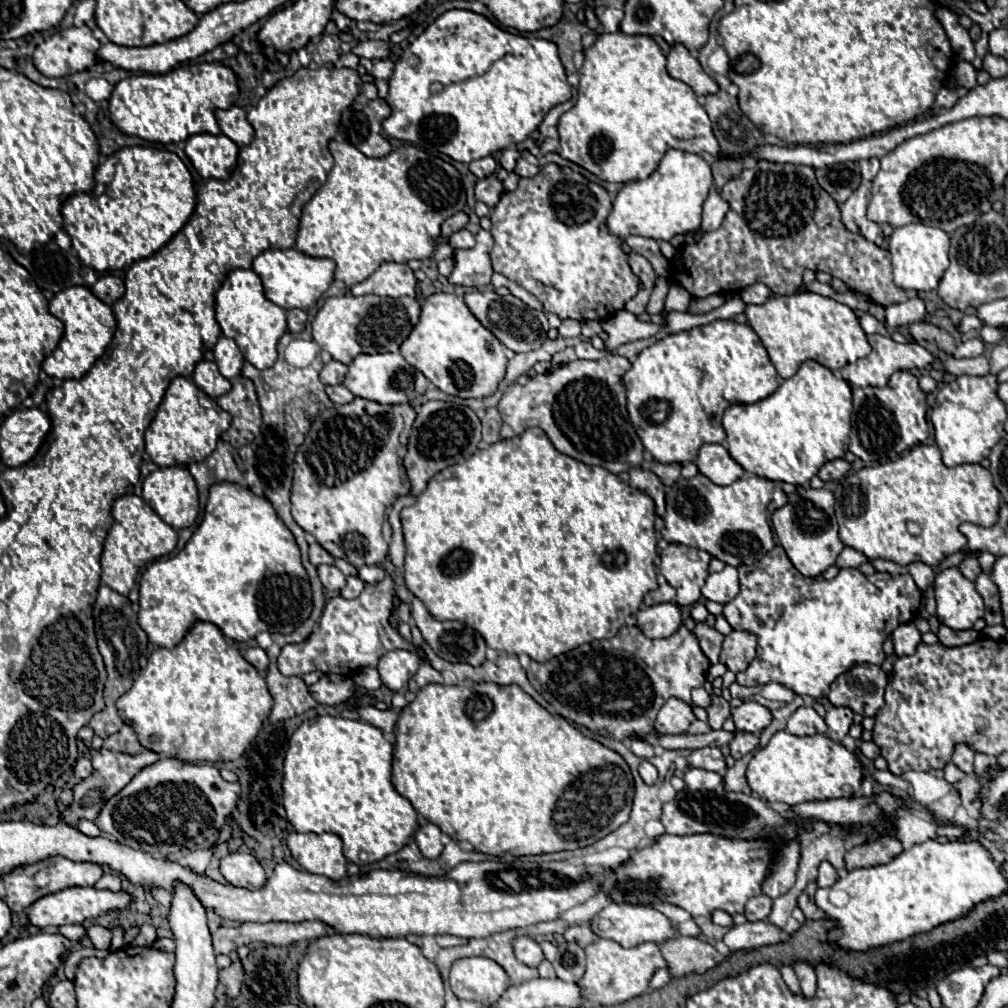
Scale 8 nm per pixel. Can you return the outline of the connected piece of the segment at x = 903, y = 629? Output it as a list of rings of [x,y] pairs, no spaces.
[[[900,624],[894,632],[894,652],[896,656],[910,656],[916,652],[918,644],[920,644],[920,632],[916,630],[916,626],[910,624]]]

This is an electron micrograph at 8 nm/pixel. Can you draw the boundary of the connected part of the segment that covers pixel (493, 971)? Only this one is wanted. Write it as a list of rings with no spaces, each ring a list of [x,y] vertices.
[[[462,958],[452,964],[450,988],[460,1000],[494,1004],[510,986],[506,970],[490,958]]]

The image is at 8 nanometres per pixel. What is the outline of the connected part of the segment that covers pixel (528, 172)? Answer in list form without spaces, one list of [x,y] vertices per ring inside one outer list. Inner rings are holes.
[[[520,158],[520,160],[518,160],[518,164],[516,164],[516,168],[514,168],[514,174],[518,174],[518,176],[524,176],[524,178],[536,176],[538,172],[540,172],[540,166],[534,166],[534,164],[526,162],[524,158]]]

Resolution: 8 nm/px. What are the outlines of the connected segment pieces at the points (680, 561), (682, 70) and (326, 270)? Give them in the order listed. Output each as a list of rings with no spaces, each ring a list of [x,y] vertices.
[[[670,544],[660,552],[660,572],[672,588],[676,588],[676,604],[692,606],[700,600],[702,584],[706,582],[710,554],[698,548]]]
[[[682,44],[672,46],[672,50],[666,58],[668,58],[668,66],[666,66],[668,74],[672,78],[688,84],[696,96],[704,98],[708,94],[718,92],[718,82],[710,74],[704,72],[700,62],[694,56],[690,56],[690,52]]]
[[[296,248],[266,250],[252,262],[252,270],[262,278],[266,298],[284,310],[310,310],[334,280],[334,260],[312,258],[298,252]]]

